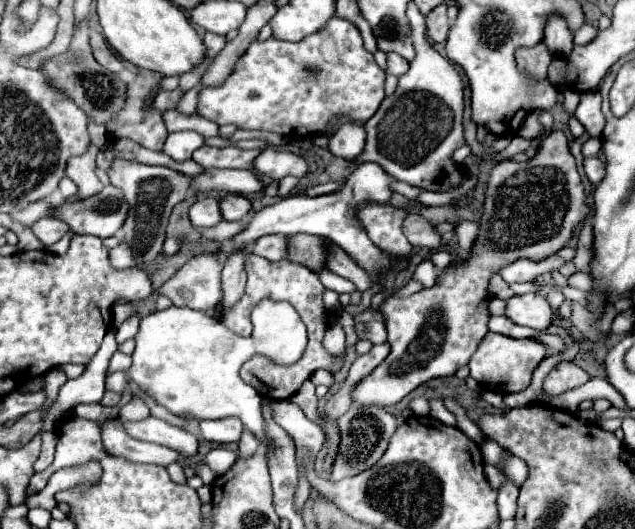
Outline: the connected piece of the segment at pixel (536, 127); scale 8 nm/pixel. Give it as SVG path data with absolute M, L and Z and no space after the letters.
M534 111L534 113L530 113L526 119L528 121L524 121L524 125L522 125L522 129L520 129L520 135L538 135L538 137L542 137L540 135L540 123L536 121L538 119L538 111Z

